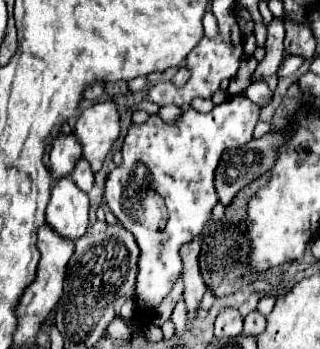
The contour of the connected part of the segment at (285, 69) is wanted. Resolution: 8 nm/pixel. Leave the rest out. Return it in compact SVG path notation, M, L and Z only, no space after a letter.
M288 56L288 58L284 58L280 68L278 68L278 76L288 76L288 74L296 72L302 66L302 62L304 62L304 58L300 58L300 56Z

